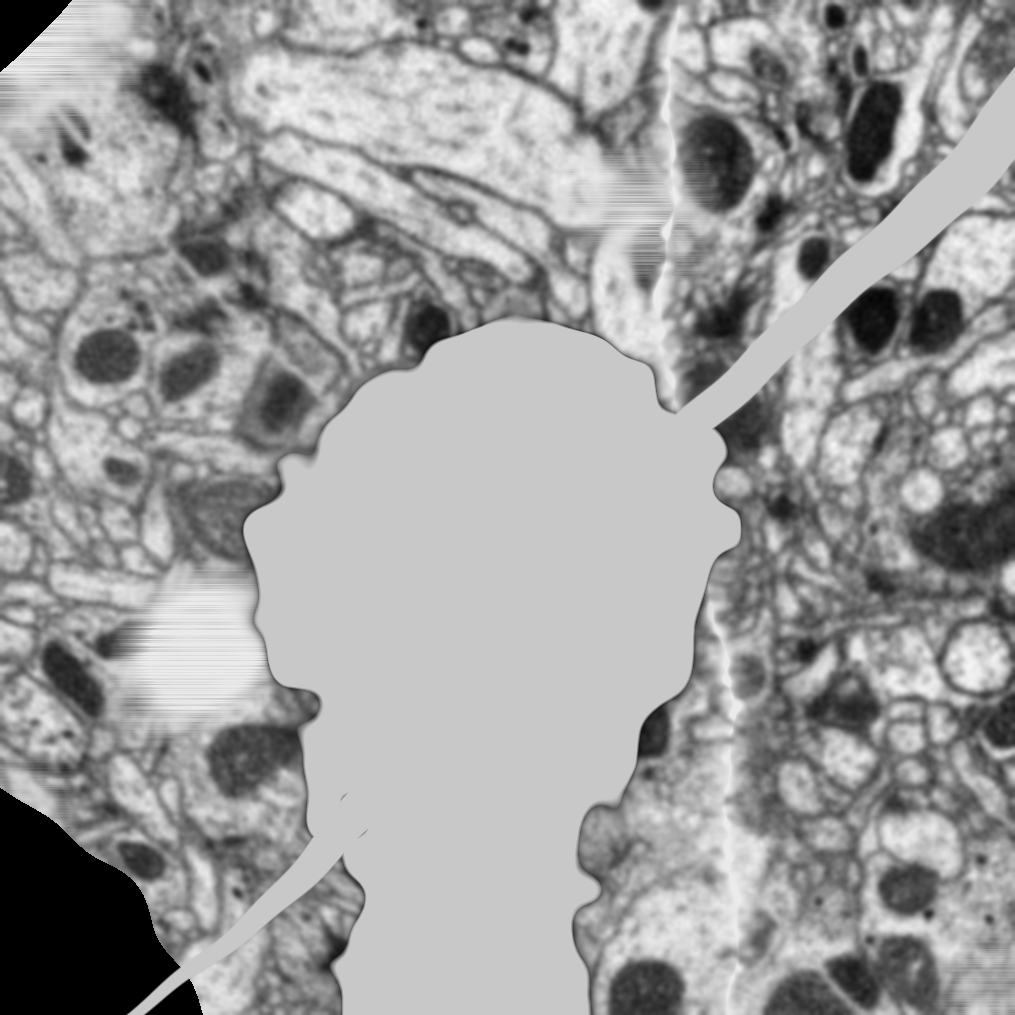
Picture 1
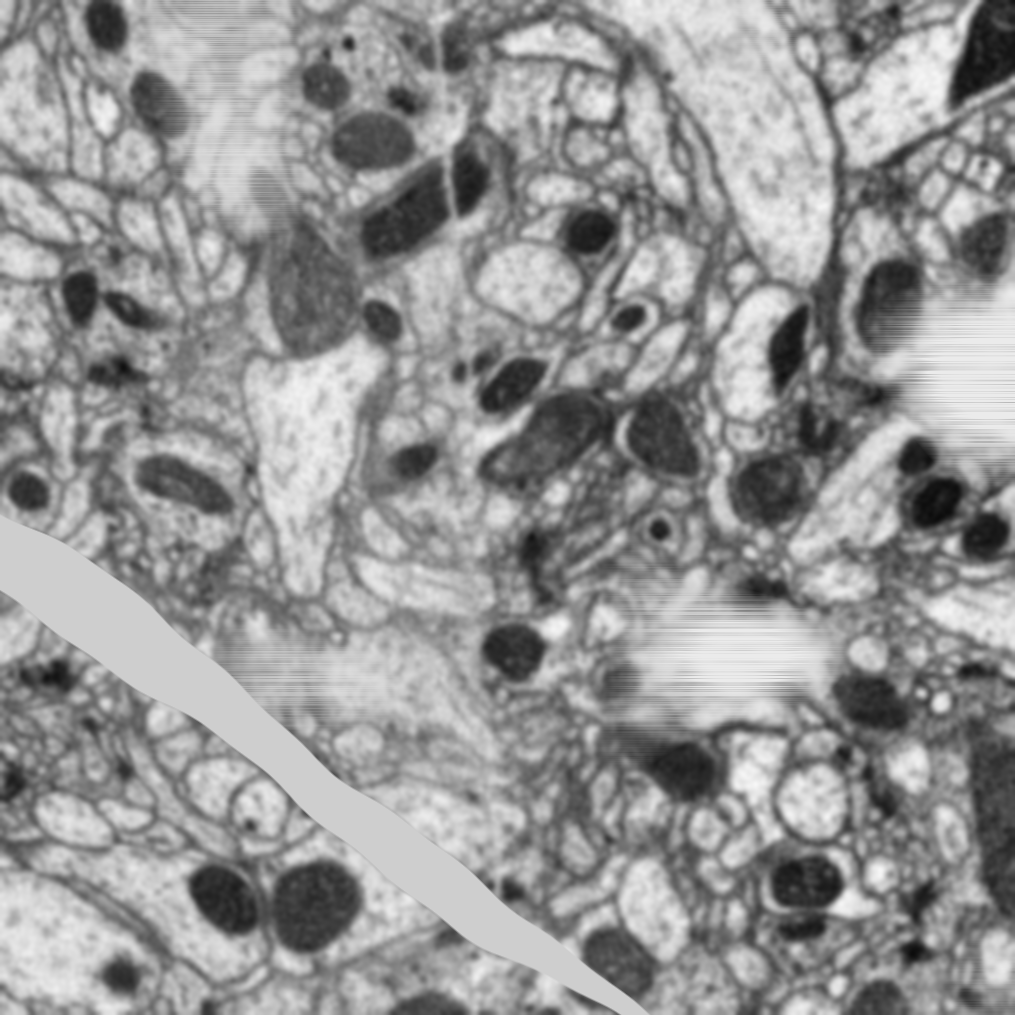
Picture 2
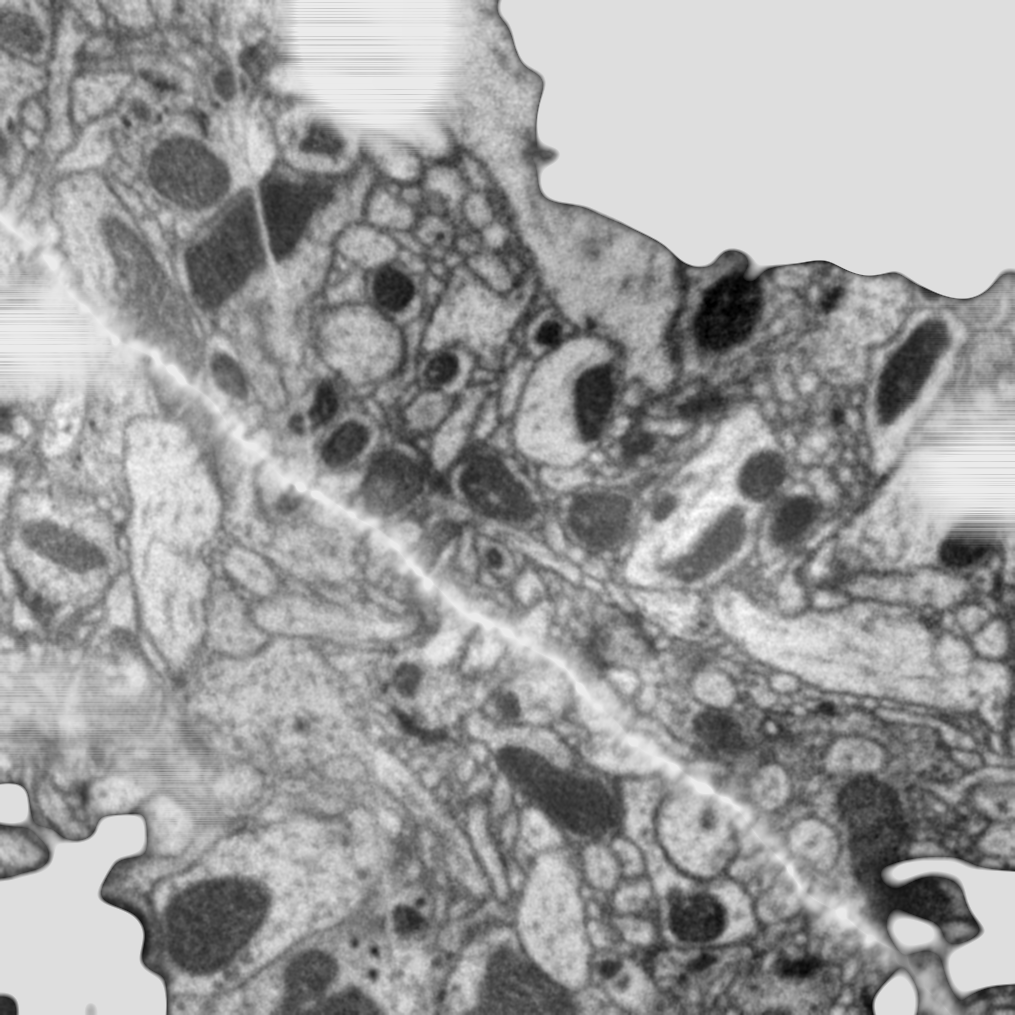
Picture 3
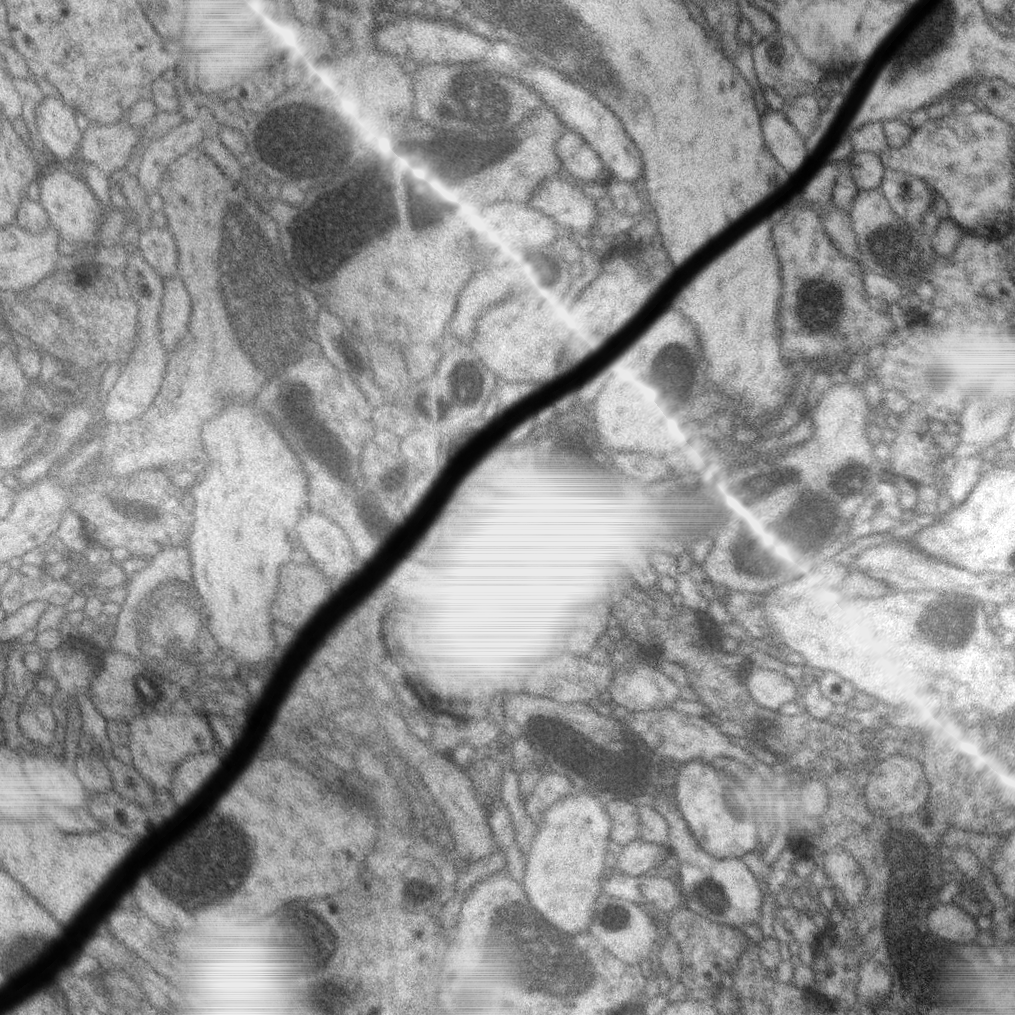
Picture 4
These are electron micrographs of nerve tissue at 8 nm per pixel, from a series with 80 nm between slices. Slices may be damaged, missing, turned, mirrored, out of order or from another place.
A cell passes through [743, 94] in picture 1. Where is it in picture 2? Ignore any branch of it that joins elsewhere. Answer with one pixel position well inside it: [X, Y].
[931, 242]

